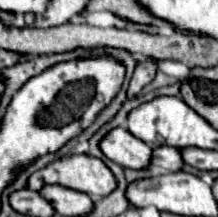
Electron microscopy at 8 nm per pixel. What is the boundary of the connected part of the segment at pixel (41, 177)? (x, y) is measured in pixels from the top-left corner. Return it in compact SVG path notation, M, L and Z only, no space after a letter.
M72 154L66 160L56 160L44 170L34 172L28 180L30 190L42 190L48 184L84 192L94 200L108 196L118 186L114 174L102 160L82 154Z

